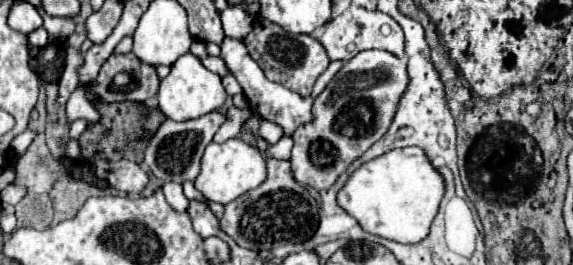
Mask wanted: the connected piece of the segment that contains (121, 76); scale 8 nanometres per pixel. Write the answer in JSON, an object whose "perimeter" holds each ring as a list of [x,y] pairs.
{"perimeter":[[[133,52],[111,54],[93,80],[93,92],[105,102],[147,102],[157,96],[159,76],[151,64],[139,62]]]}

